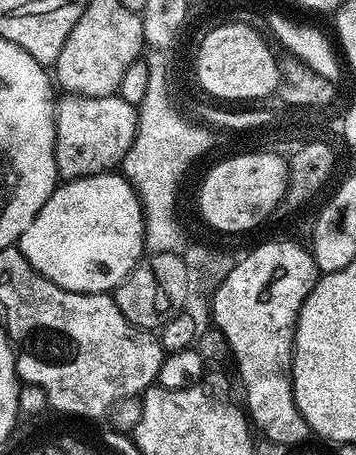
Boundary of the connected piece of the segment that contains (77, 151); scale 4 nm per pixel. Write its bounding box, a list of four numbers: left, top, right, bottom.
[54,93,138,180]

